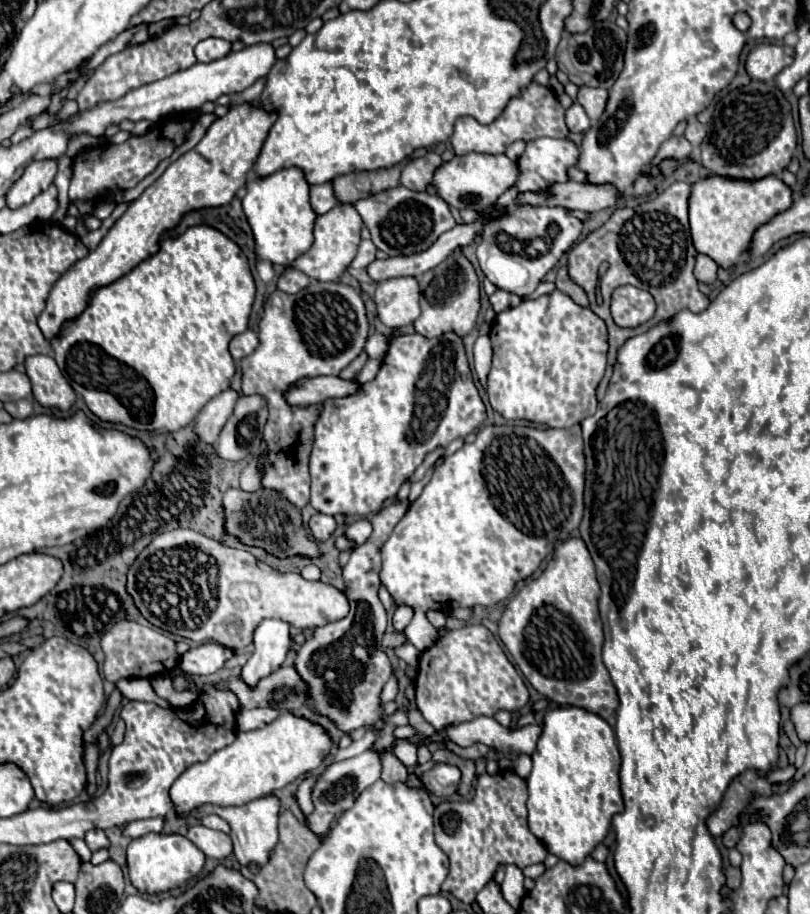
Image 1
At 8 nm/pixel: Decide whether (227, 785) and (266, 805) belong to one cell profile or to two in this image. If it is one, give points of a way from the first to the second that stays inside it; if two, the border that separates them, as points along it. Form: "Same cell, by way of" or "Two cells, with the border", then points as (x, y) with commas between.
Two cells, with the border (188, 817), (188, 811), (191, 811), (192, 807), (208, 803), (216, 804), (217, 806), (242, 806), (244, 803), (251, 802), (252, 799), (274, 793)

